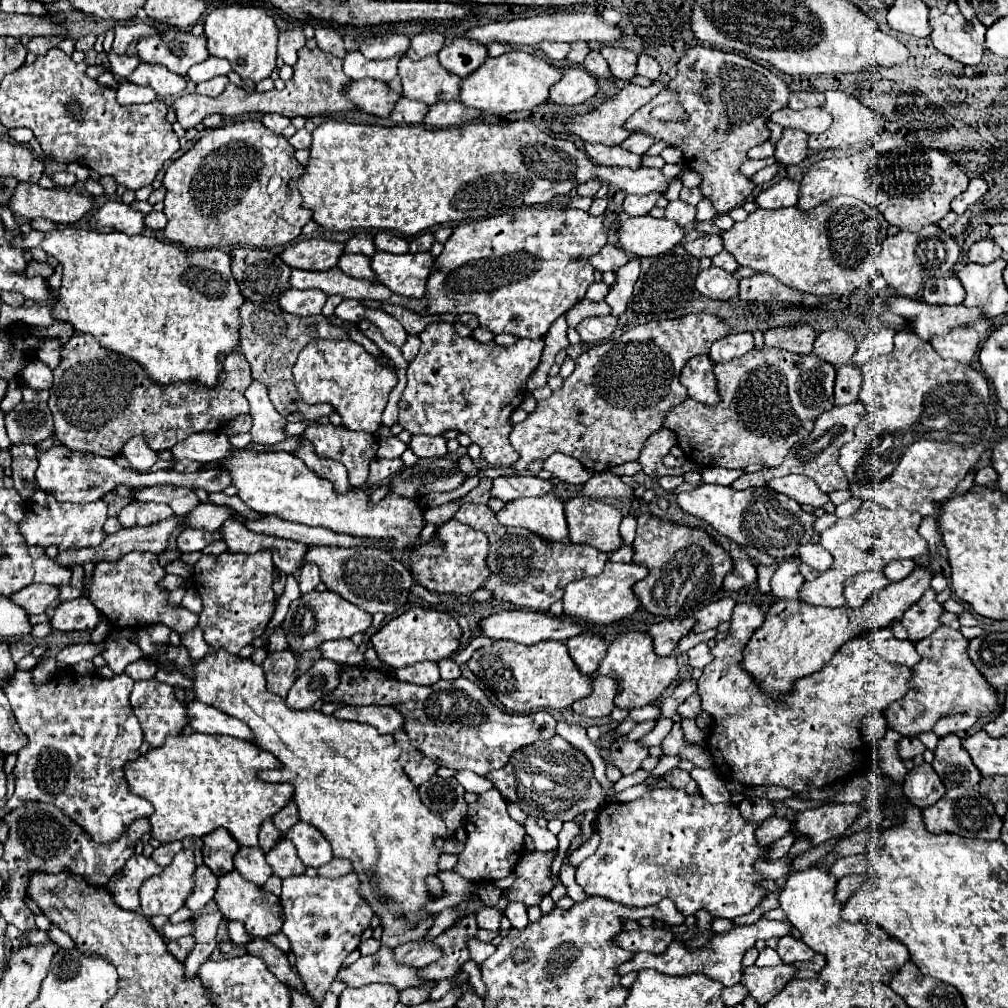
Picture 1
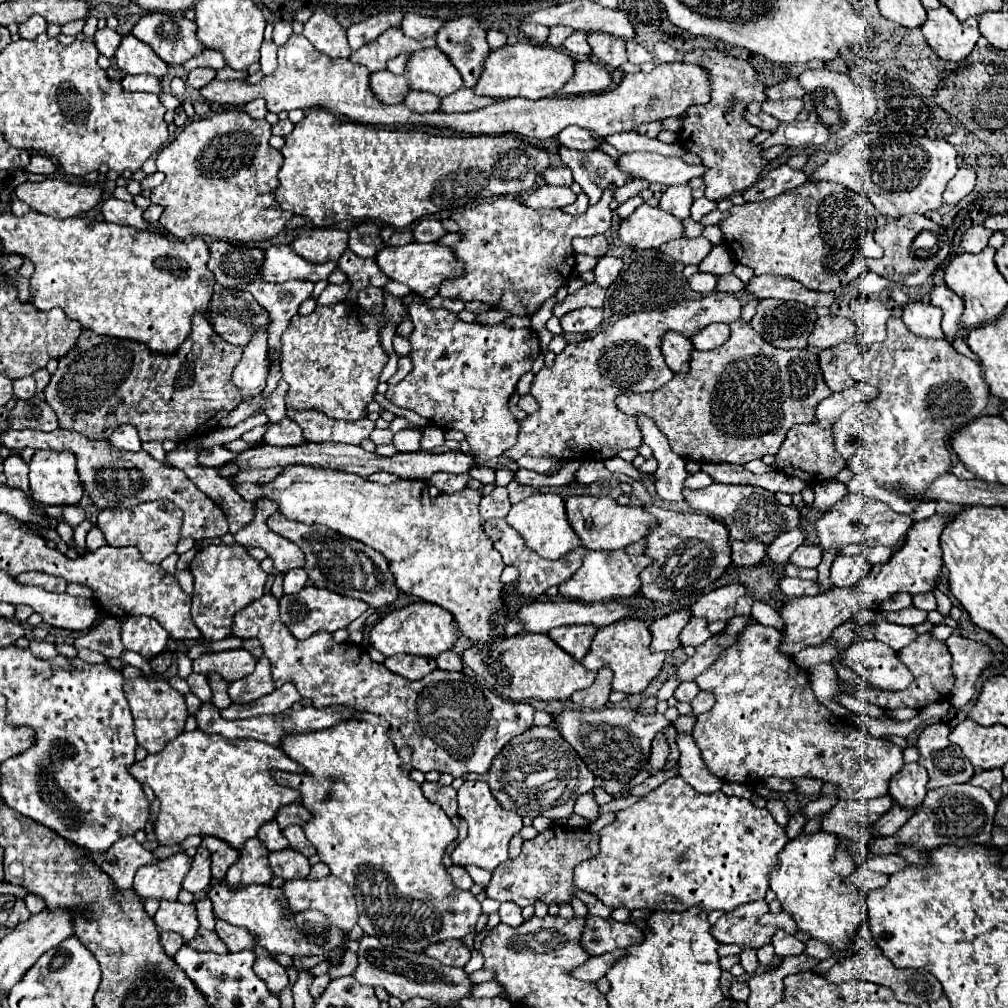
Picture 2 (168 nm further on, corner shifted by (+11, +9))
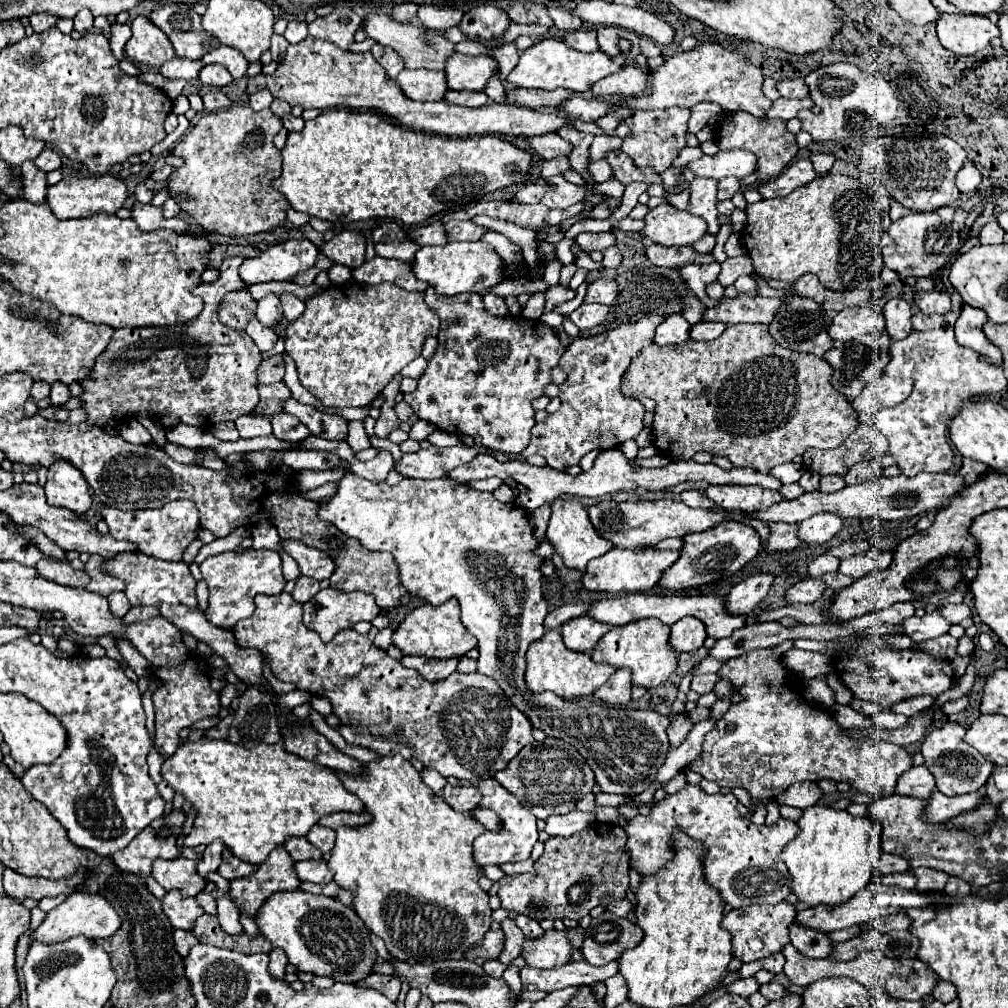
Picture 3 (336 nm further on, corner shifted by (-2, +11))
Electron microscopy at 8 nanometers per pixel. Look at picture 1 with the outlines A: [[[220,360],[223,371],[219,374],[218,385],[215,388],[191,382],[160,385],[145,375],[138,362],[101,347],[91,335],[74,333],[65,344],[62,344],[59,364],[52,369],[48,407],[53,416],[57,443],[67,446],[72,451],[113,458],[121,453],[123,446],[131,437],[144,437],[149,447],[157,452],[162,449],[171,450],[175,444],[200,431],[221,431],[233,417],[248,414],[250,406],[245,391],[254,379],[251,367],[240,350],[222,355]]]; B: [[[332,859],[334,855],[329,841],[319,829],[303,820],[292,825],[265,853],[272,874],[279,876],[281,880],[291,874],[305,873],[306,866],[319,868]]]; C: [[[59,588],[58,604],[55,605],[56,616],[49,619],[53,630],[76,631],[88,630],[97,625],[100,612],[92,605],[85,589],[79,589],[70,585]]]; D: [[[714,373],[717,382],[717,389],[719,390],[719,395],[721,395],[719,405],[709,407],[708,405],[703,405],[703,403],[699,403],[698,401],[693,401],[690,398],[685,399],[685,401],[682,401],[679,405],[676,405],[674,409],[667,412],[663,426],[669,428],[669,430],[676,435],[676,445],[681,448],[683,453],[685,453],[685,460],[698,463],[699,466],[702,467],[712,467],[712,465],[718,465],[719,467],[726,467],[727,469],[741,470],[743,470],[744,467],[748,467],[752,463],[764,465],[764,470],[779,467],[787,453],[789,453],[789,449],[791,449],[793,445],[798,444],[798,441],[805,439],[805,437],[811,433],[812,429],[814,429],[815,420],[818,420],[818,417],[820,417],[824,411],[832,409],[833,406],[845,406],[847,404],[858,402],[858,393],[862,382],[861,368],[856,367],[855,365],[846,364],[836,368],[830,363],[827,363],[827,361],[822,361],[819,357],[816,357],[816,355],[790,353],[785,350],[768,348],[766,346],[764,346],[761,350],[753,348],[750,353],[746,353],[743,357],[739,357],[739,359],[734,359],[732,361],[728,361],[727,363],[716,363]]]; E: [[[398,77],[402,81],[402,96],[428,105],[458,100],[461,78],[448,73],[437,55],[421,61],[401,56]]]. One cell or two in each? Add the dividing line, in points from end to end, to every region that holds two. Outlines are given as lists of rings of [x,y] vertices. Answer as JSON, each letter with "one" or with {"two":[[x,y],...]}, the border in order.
{"A":"one","B":{"two":[[285,834],[294,846],[297,857],[305,866]]},"C":{"two":[[84,593],[75,598],[58,602]]},"D":{"two":[[836,368],[833,382],[834,405]]},"E":"one"}

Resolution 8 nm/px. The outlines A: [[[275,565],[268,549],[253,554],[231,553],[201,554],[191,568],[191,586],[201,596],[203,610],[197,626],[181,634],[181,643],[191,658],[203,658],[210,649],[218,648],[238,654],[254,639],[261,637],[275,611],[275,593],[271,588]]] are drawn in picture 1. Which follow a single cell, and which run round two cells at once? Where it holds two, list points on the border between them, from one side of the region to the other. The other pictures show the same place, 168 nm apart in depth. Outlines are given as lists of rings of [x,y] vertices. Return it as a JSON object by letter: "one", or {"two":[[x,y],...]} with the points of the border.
{"A":{"two":[[198,624],[202,630],[204,640],[211,648]]}}

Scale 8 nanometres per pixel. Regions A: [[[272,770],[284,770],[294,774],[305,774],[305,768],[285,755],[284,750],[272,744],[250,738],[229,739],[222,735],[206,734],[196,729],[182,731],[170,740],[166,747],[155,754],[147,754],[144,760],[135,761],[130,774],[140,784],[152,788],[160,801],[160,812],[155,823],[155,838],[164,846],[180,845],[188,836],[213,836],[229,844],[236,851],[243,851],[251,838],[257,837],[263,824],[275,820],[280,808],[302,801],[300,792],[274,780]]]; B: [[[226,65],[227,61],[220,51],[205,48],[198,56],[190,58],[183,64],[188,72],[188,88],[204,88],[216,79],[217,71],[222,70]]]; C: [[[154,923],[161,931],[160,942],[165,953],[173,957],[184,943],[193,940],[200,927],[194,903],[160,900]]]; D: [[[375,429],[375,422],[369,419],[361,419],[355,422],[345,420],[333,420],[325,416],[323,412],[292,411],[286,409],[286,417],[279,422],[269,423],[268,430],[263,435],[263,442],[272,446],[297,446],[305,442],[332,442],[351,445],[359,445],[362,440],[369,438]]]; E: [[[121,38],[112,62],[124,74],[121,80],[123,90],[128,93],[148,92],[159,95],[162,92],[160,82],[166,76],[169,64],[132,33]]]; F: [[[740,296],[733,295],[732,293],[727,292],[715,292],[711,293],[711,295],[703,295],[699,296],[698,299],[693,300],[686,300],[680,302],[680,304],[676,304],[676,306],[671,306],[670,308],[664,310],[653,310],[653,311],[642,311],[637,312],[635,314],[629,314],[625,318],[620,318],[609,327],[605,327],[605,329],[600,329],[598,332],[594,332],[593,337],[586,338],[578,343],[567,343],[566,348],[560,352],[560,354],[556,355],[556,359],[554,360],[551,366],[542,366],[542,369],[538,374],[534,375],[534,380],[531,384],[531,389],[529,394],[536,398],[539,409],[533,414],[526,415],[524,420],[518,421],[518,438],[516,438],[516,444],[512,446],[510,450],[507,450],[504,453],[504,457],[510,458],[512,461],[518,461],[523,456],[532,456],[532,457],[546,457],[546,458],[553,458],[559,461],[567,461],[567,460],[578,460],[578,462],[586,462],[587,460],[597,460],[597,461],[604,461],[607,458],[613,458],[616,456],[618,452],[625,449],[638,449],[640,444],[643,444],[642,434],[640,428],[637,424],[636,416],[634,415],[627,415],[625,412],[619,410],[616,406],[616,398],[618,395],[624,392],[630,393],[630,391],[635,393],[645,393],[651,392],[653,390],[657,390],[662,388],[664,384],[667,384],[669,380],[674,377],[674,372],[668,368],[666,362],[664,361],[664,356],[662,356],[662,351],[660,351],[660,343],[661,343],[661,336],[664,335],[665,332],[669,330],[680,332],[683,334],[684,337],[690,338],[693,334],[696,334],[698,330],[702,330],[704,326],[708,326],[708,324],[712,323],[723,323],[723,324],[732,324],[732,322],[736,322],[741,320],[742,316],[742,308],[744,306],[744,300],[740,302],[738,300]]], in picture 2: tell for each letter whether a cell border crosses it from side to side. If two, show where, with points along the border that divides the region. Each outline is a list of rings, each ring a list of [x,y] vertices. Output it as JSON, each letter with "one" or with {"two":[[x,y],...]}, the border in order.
{"A":"one","B":{"two":[[216,71],[209,67],[200,66],[188,73]]},"C":{"two":[[161,931],[173,931],[185,942]]},"D":{"two":[[286,417],[299,427],[307,441]]},"E":{"two":[[124,75],[152,73],[161,79]]},"F":"one"}

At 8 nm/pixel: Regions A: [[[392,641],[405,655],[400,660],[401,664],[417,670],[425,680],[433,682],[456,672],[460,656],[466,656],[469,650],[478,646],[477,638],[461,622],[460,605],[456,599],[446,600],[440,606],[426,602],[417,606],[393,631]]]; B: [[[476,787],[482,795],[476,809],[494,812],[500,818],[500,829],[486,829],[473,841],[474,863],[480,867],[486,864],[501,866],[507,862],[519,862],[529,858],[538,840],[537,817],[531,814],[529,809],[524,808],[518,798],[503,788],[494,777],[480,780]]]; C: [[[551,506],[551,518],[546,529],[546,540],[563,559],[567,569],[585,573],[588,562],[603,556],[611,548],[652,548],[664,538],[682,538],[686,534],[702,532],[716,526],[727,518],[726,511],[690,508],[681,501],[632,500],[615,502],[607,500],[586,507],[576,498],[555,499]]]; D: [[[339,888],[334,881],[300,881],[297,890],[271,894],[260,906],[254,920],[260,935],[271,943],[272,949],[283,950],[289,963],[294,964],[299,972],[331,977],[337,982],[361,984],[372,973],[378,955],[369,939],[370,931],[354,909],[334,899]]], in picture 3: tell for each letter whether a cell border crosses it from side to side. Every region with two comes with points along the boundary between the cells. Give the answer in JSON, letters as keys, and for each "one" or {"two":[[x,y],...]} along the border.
{"A":{"two":[[405,655],[422,655],[431,658],[455,657],[457,659]]},"B":"one","C":{"two":[[586,507],[588,518],[594,529],[614,546]]},"D":{"two":[[299,889],[316,893],[333,897]]}}

